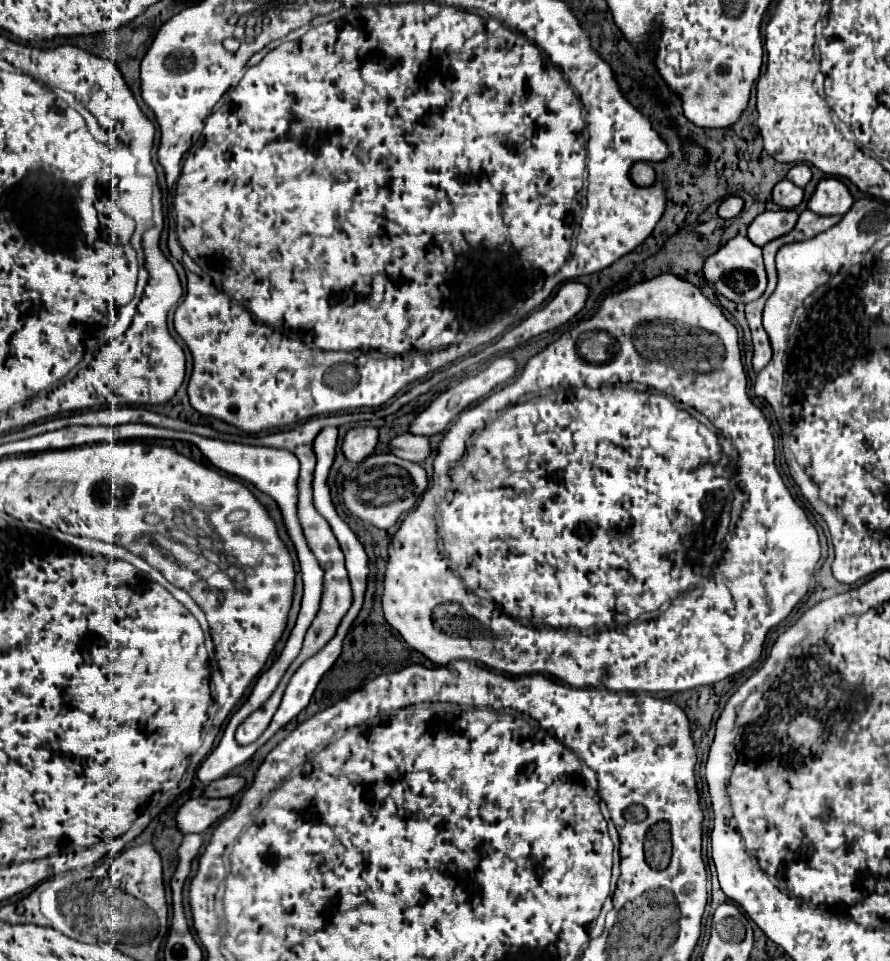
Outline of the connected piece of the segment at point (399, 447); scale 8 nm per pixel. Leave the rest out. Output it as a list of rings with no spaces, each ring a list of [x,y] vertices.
[[[400,434],[390,442],[390,452],[396,454],[398,458],[410,460],[410,462],[424,462],[432,448],[430,448],[430,438],[428,436],[416,436],[416,434]]]

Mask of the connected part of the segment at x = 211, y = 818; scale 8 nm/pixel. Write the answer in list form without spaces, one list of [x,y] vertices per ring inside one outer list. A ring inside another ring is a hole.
[[[192,798],[188,800],[178,816],[178,828],[184,834],[192,834],[192,832],[204,832],[208,830],[214,822],[218,822],[232,806],[232,798]]]

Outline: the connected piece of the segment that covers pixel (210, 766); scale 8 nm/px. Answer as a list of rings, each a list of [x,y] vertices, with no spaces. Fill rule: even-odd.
[[[228,720],[228,724],[224,728],[224,734],[222,734],[218,746],[210,752],[210,756],[198,768],[198,780],[202,784],[210,784],[210,782],[218,780],[218,778],[222,778],[230,770],[234,770],[236,766],[240,766],[248,758],[252,758],[254,752],[260,746],[262,744],[250,744],[250,746],[236,744],[234,732],[232,732],[232,720]]]

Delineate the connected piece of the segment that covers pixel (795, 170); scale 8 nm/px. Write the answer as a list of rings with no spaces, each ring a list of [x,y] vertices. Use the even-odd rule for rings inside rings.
[[[796,164],[788,172],[788,180],[798,184],[798,186],[806,186],[810,182],[810,178],[812,178],[812,172],[810,172],[810,168],[806,164]]]

